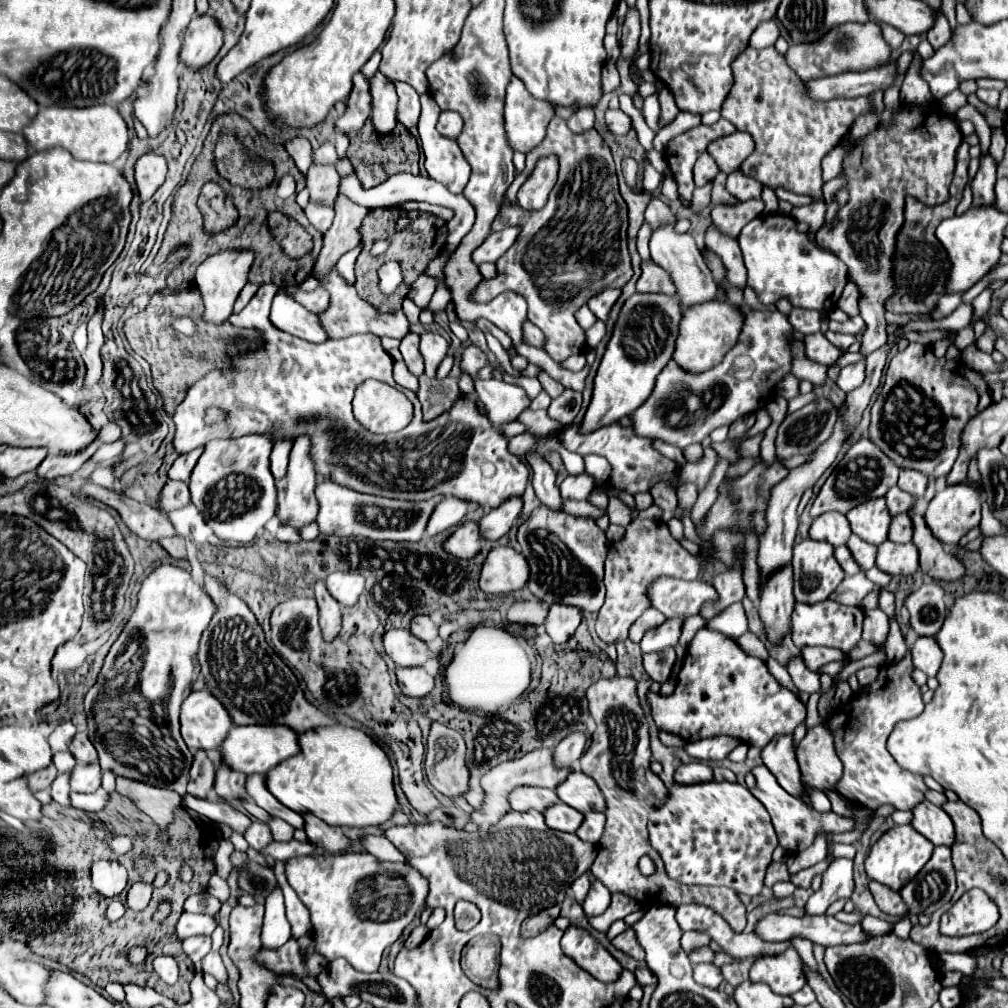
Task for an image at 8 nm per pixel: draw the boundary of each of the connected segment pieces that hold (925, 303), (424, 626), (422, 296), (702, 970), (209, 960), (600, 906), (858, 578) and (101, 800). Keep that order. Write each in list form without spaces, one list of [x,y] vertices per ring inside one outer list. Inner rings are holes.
[[[962,140],[958,146],[958,152],[956,152],[956,172],[954,172],[954,180],[950,184],[950,200],[948,202],[944,202],[940,206],[926,206],[914,198],[906,200],[906,212],[904,212],[906,220],[904,220],[904,228],[900,230],[900,236],[896,242],[896,260],[894,260],[898,290],[896,290],[896,296],[892,296],[892,300],[888,300],[888,304],[886,304],[888,312],[894,312],[894,314],[912,312],[912,314],[928,316],[928,312],[936,306],[936,302],[944,294],[944,280],[948,276],[948,256],[944,252],[942,244],[936,240],[934,230],[936,230],[936,222],[942,222],[942,220],[954,216],[954,210],[956,210],[958,202],[962,200],[962,190],[970,182],[968,150],[970,150],[968,142]]]
[[[414,616],[410,622],[410,632],[424,642],[434,640],[438,636],[438,628],[432,624],[432,620],[428,616]]]
[[[420,274],[418,280],[410,286],[410,292],[408,292],[408,298],[418,306],[418,308],[426,308],[430,304],[430,298],[436,290],[436,280],[426,276],[426,274]]]
[[[700,962],[700,964],[694,966],[694,980],[698,984],[702,984],[702,986],[718,988],[718,984],[722,982],[722,972],[712,962]]]
[[[210,952],[210,954],[206,954],[206,958],[202,958],[202,970],[214,974],[216,980],[224,980],[226,978],[226,968],[224,968],[222,958],[220,958],[218,952]]]
[[[594,880],[592,886],[590,886],[590,892],[588,892],[588,896],[586,896],[584,904],[582,904],[586,916],[588,918],[600,916],[610,906],[610,898],[612,898],[610,890],[604,888],[604,884],[600,884],[598,880]]]
[[[864,572],[856,574],[856,576],[846,576],[842,580],[842,584],[836,588],[836,592],[832,592],[830,600],[836,600],[844,606],[860,606],[864,596],[870,594],[876,588],[874,582],[870,582]]]
[[[98,790],[94,794],[76,794],[76,792],[72,792],[70,800],[72,800],[74,808],[86,810],[86,812],[100,812],[108,802],[108,794],[104,790]]]

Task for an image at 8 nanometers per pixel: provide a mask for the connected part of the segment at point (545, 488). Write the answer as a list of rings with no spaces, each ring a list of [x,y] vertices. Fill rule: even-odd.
[[[526,454],[526,460],[528,464],[532,466],[532,486],[534,486],[534,492],[538,496],[538,500],[556,510],[556,512],[562,512],[562,498],[560,498],[560,492],[558,492],[558,486],[554,484],[554,470],[550,468],[550,464],[542,458],[542,456],[536,456],[536,454]]]

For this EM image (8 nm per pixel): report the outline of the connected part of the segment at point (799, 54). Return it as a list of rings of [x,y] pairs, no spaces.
[[[846,22],[830,28],[816,42],[792,44],[786,52],[786,62],[802,80],[814,80],[822,76],[834,76],[840,72],[860,72],[860,70],[878,68],[890,60],[890,54],[892,48],[884,40],[882,28],[876,22],[864,22],[864,24]]]

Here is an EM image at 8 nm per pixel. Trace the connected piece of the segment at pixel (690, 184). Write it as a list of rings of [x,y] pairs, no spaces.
[[[720,118],[714,126],[696,126],[690,128],[678,136],[674,136],[668,144],[666,144],[666,162],[668,168],[676,182],[678,182],[678,192],[684,200],[690,201],[692,192],[694,192],[694,178],[692,178],[692,168],[696,158],[708,148],[708,144],[720,136],[728,136],[732,134],[736,128]]]

